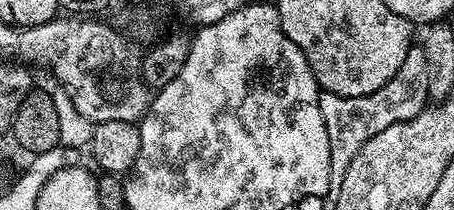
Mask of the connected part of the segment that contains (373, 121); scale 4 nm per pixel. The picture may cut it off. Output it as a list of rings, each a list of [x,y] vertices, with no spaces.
[[[412,45],[407,50],[407,56],[401,61],[401,69],[397,69],[391,80],[373,93],[361,97],[341,97],[323,91],[319,96],[319,104],[325,129],[329,133],[332,172],[342,173],[353,156],[365,145],[365,141],[377,137],[377,133],[381,133],[381,129],[389,129],[389,125],[397,125],[417,117],[417,113],[421,113],[428,103],[425,53],[419,45]]]

